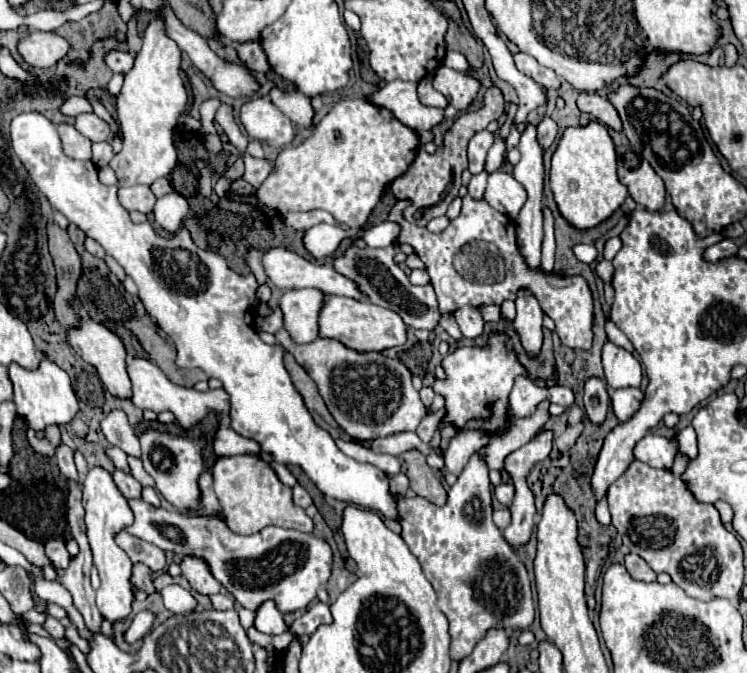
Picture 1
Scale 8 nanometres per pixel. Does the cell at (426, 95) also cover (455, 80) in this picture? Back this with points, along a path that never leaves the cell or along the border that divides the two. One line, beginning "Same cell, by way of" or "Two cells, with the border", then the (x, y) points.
Two cells, with the border (432, 73), (434, 89), (442, 93), (442, 95), (444, 95), (444, 97), (446, 97), (446, 99), (448, 100), (449, 104)

